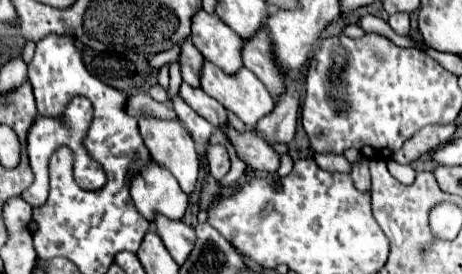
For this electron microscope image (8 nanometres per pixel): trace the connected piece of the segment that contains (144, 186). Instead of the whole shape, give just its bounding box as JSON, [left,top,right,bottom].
[130,159,188,219]

